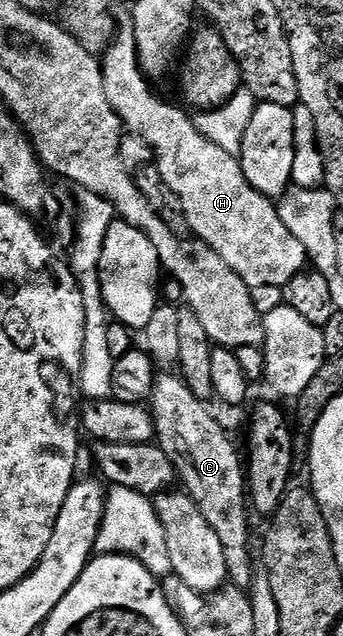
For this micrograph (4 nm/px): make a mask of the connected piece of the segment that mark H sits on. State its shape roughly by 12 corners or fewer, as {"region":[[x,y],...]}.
{"region":[[131,20],[106,99],[156,152],[191,232],[251,288],[309,264],[273,198],[152,93]]}

